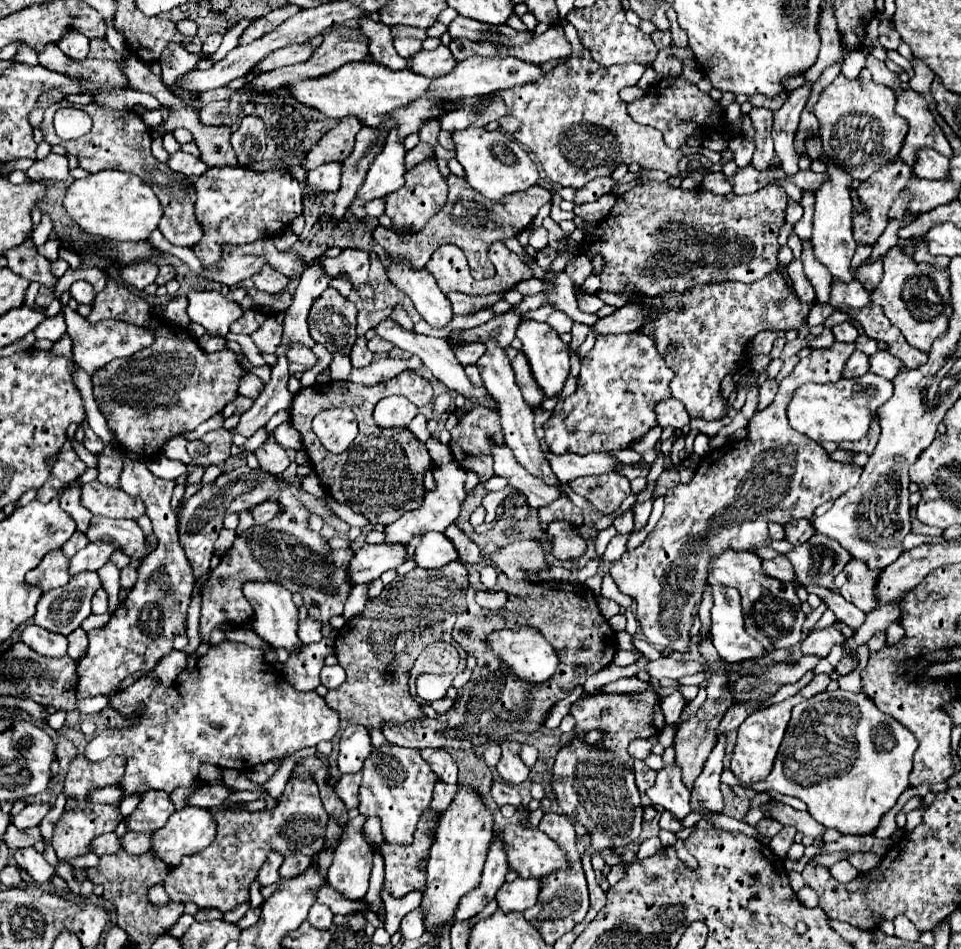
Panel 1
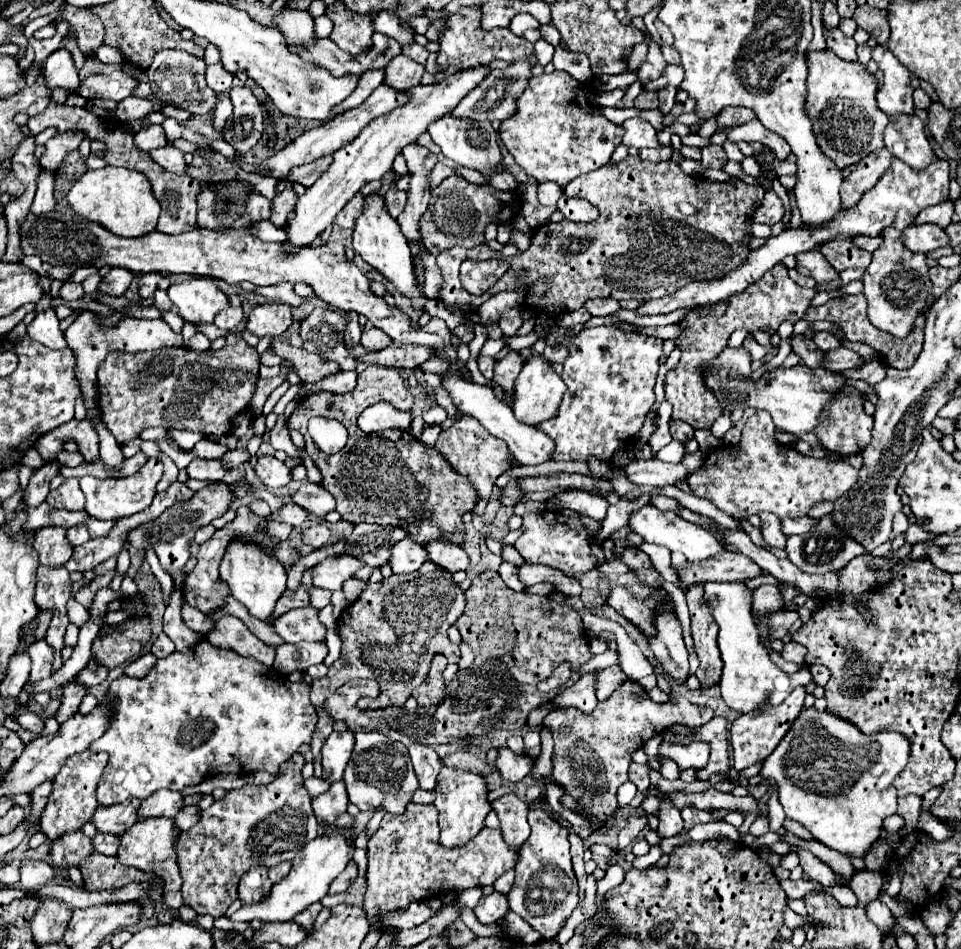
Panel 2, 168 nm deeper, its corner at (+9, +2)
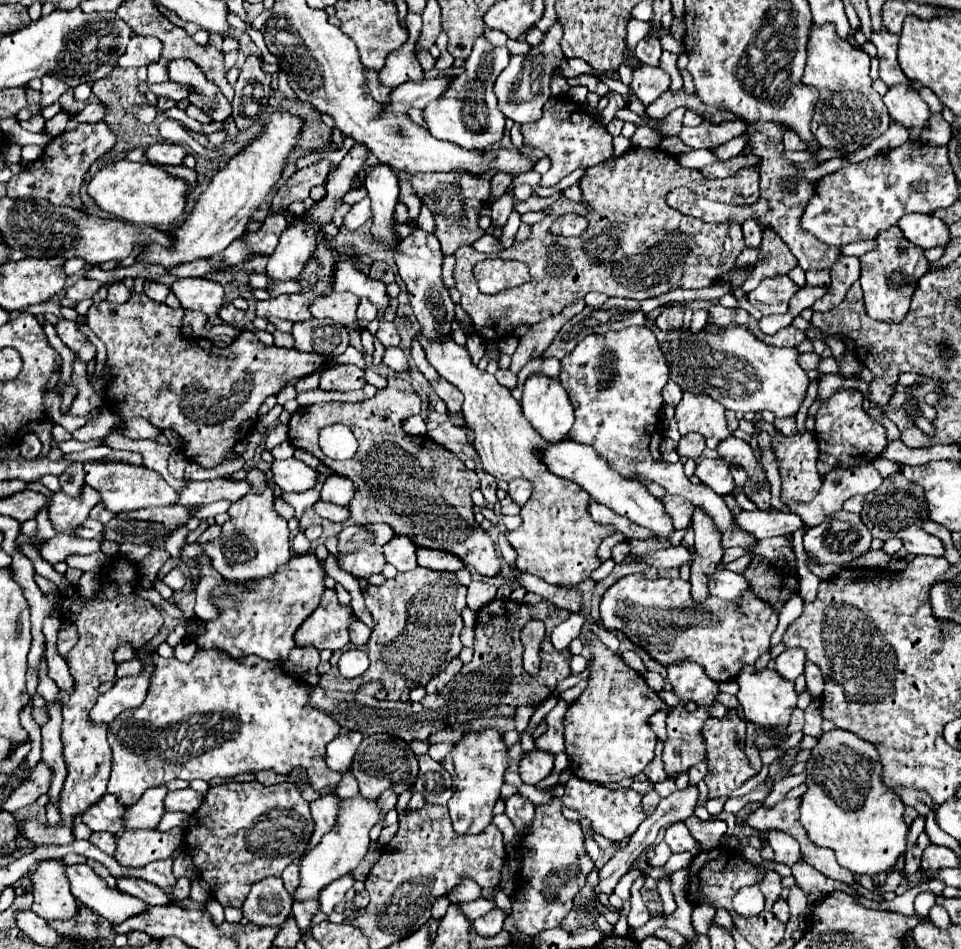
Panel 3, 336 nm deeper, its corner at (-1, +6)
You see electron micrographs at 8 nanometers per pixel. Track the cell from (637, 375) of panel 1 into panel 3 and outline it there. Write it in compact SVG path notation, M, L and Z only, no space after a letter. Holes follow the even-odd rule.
M626 327L620 331L594 333L582 339L572 353L562 359L560 383L570 395L576 411L570 439L582 445L590 445L598 451L606 463L624 477L642 477L662 485L670 495L682 495L694 507L712 517L720 531L722 547L754 549L756 537L740 529L734 515L726 507L720 495L710 491L704 483L692 483L684 475L682 463L664 463L658 455L662 439L662 387L670 377L668 365L660 351L656 335L648 327ZM660 459L660 463L658 463Z

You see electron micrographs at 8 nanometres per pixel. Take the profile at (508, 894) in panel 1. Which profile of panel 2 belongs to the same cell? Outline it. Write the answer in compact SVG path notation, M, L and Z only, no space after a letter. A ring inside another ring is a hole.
M490 893L486 897L482 897L478 901L478 905L474 907L474 915L482 925L490 925L496 923L498 919L502 919L508 913L508 899L502 893Z

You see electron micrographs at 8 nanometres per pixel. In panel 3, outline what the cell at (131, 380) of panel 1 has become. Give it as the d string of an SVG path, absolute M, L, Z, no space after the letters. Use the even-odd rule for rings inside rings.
M132 293L130 299L122 305L102 301L92 305L86 313L88 327L104 341L108 349L108 367L110 381L104 389L106 405L114 413L128 421L132 417L144 417L160 429L174 429L186 441L186 457L196 461L202 467L214 467L222 463L224 455L240 441L246 439L252 425L258 419L258 407L268 395L276 395L284 383L290 379L300 379L314 373L324 357L316 353L302 353L296 349L266 347L256 333L240 331L230 347L220 349L212 341L204 339L204 345L192 345L192 341L178 335L180 323L178 315L184 315L182 309L172 309L166 303L148 299L144 293Z

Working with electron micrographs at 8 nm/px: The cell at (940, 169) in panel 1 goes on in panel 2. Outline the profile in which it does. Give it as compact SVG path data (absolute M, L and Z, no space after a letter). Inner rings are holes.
M916 115L890 117L890 123L884 129L884 141L894 157L916 169L924 169L938 159L924 133L924 123Z

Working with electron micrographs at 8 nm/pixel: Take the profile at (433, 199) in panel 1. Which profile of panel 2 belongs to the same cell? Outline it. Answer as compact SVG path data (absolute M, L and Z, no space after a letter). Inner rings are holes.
M390 187L386 191L386 207L388 207L390 215L396 219L406 207L406 193L404 191L396 191L394 187Z

